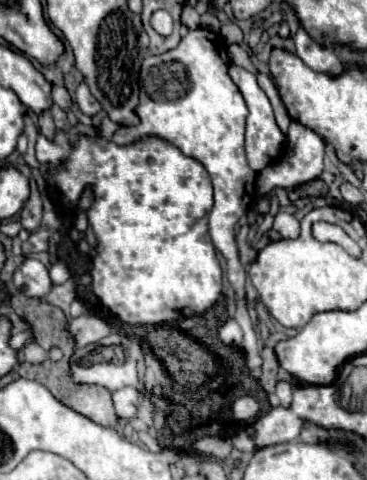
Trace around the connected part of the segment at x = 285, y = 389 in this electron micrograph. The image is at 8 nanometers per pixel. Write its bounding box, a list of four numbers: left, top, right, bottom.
[274,380,292,406]

